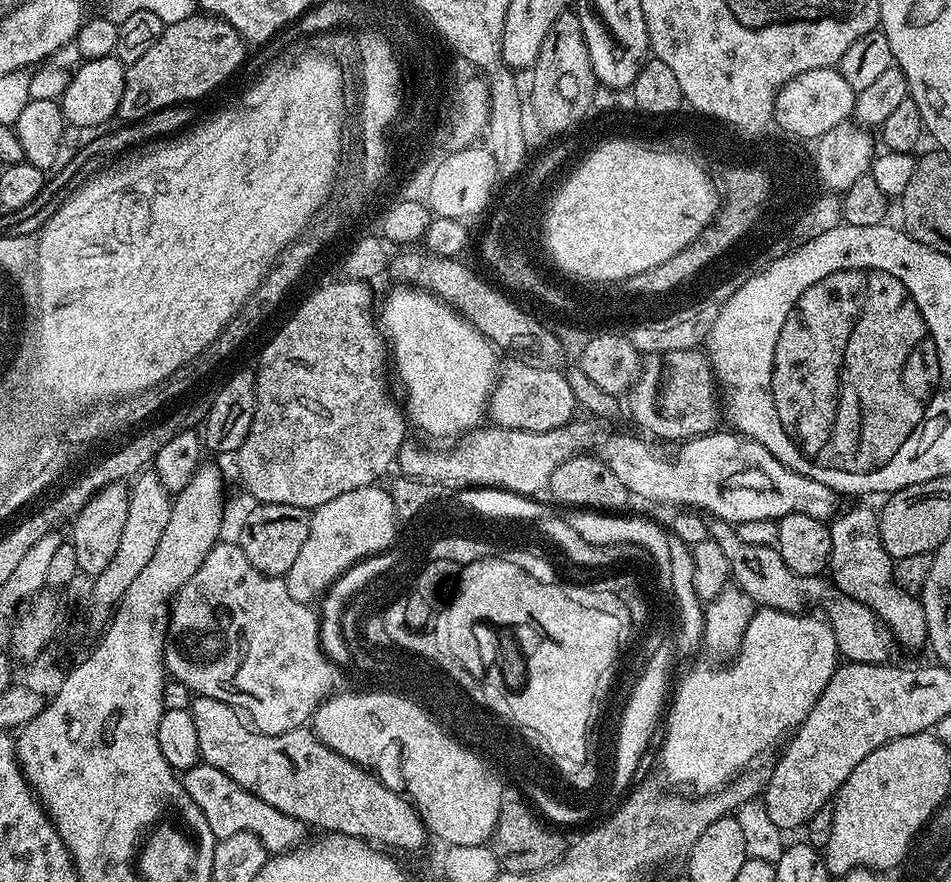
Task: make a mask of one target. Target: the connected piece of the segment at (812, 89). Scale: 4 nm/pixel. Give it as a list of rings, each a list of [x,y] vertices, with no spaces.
[[[835,67],[806,70],[785,84],[776,95],[774,124],[782,131],[789,132],[789,137],[806,141],[818,138],[826,134],[826,130],[834,130],[834,126],[845,123],[852,116],[855,105],[856,91]]]

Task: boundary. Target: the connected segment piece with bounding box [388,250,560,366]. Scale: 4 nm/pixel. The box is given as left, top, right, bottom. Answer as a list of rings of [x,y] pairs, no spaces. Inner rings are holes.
[[[404,250],[398,256],[392,256],[389,261],[388,274],[395,279],[395,283],[402,286],[415,286],[432,295],[439,297],[445,304],[455,309],[465,320],[469,320],[477,330],[492,341],[497,349],[509,348],[512,352],[528,352],[527,359],[541,366],[556,366],[560,360],[560,342],[556,338],[557,333],[553,329],[544,332],[542,328],[538,328],[537,324],[526,322],[524,315],[521,315],[520,304],[509,293],[501,290],[495,283],[483,280],[478,273],[472,268],[462,263],[458,258],[444,258],[432,255],[428,252],[416,252],[420,250]]]

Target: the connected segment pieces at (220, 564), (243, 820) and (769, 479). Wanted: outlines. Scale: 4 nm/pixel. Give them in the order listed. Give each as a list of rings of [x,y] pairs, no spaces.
[[[217,542],[210,554],[206,554],[190,580],[177,590],[170,605],[168,627],[164,633],[167,675],[182,682],[197,696],[226,702],[243,714],[257,732],[273,736],[303,728],[311,721],[317,706],[333,691],[332,683],[337,672],[320,645],[317,613],[309,605],[290,598],[290,590],[283,578],[254,570],[239,543],[224,543]]]
[[[203,762],[195,764],[183,773],[182,783],[186,794],[202,810],[202,814],[210,822],[210,830],[218,838],[239,832],[253,832],[269,854],[290,852],[305,843],[306,826],[302,821],[290,818],[290,814],[282,814],[282,810],[274,810],[270,802],[262,802],[262,798],[238,786],[238,782],[234,782],[214,766]]]
[[[713,430],[705,434],[705,436],[695,436],[693,440],[683,441],[679,445],[677,452],[663,452],[655,443],[649,442],[647,439],[636,436],[612,436],[598,451],[599,459],[603,460],[606,466],[610,466],[610,470],[621,480],[622,486],[626,486],[626,490],[633,497],[641,496],[644,500],[649,500],[652,504],[680,504],[676,506],[691,506],[693,509],[699,510],[701,513],[707,514],[709,517],[724,520],[733,526],[742,522],[758,522],[759,520],[774,520],[779,522],[786,514],[807,514],[810,518],[818,518],[819,520],[828,522],[833,519],[841,511],[841,497],[830,486],[822,486],[822,482],[814,482],[814,478],[806,478],[802,474],[798,474],[794,470],[790,470],[786,466],[782,466],[782,462],[778,462],[778,458],[774,458],[774,454],[770,454],[770,450],[766,450],[766,446],[762,446],[758,442],[754,442],[749,436],[744,436],[741,432],[735,430],[727,430],[728,432],[720,432],[721,430]]]

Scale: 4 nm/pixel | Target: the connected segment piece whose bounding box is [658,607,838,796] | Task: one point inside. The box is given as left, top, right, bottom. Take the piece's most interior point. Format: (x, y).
(722, 718)

